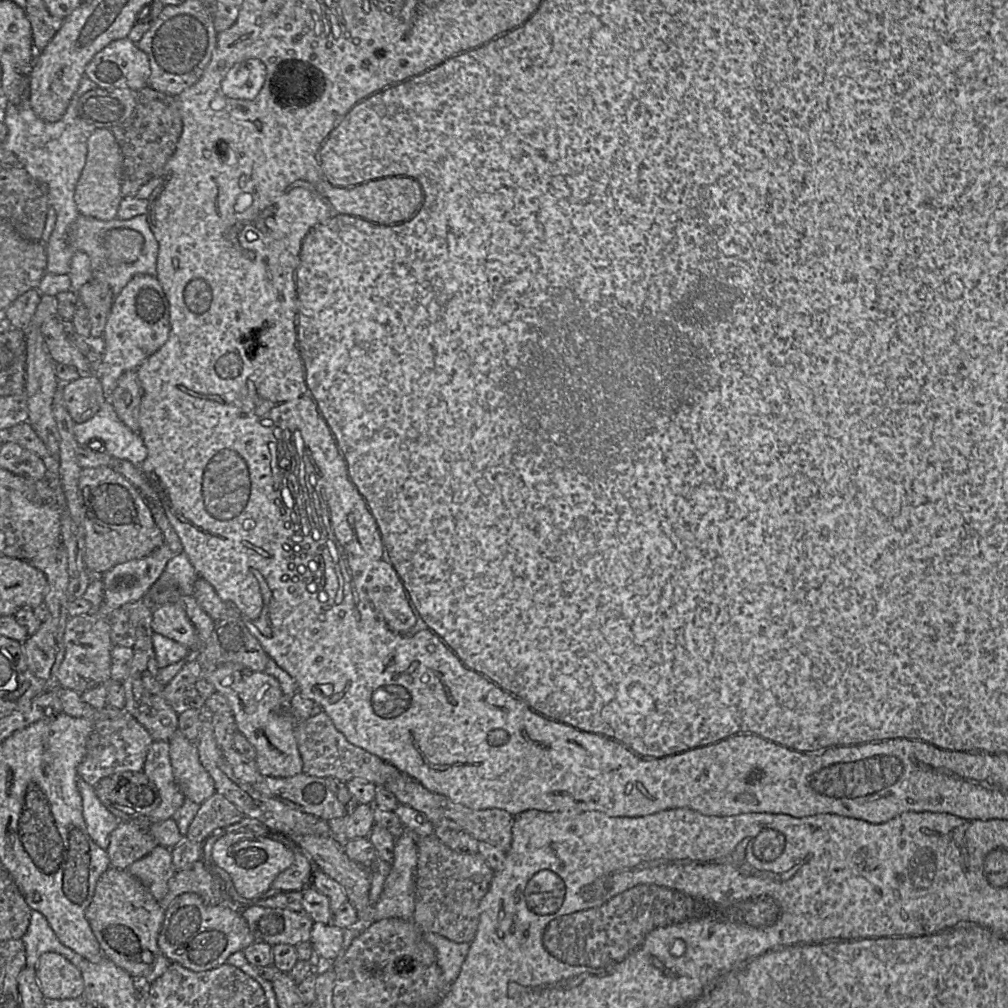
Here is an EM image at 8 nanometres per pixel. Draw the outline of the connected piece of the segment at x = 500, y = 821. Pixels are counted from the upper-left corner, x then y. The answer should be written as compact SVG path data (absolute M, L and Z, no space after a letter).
M404 773L392 775L383 786L395 795L400 804L405 804L422 812L434 827L465 831L478 841L488 842L504 850L504 852L511 845L514 817L505 810L498 808L470 809L462 804L454 803L444 795L427 790L419 782Z

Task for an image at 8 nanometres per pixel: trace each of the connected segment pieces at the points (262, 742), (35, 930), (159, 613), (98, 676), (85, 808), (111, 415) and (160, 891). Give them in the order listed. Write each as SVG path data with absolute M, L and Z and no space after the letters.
M225 663L211 671L204 671L201 678L211 683L217 693L228 701L237 725L256 750L256 764L264 777L292 777L302 772L303 761L295 738L298 717L292 710L279 681L265 673L252 671L237 663Z
M32 909L29 926L21 939L26 949L25 967L35 967L39 957L45 952L63 955L81 972L89 967L90 961L60 942L46 917L39 911Z
M168 603L153 608L153 632L185 645L191 650L200 649L196 630L180 603Z
M94 612L70 617L64 632L64 658L54 677L62 688L78 694L111 681L111 627L108 619Z
M80 777L77 786L82 799L82 815L88 834L95 844L107 850L110 835L121 821L102 805L94 786L89 785Z
M110 402L88 421L76 423L74 434L79 446L99 440L105 452L113 458L130 461L140 467L147 457L147 448L139 433L132 431L117 416Z
M157 846L149 854L131 864L127 870L157 901L167 894L168 882L176 873L171 849L164 846Z

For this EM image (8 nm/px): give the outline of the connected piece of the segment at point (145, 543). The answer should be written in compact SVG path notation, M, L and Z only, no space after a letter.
M110 466L81 469L79 489L84 506L83 559L90 574L101 575L117 564L142 558L164 543L140 492Z

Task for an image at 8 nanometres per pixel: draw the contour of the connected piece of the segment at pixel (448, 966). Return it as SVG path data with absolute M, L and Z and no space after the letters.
M424 933L424 940L435 948L437 963L447 982L453 983L465 961L470 949L470 943L456 943L441 935Z

